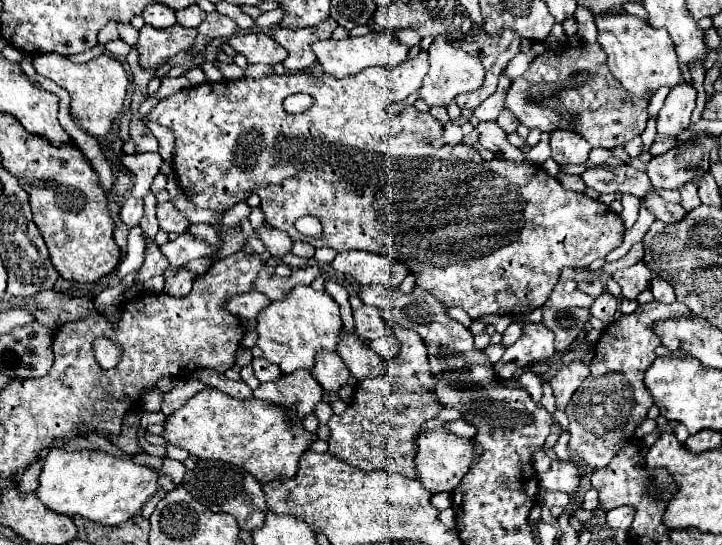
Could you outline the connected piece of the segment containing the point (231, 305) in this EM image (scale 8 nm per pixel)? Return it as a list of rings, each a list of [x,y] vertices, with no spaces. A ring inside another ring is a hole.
[[[252,291],[252,293],[242,293],[240,297],[234,297],[234,301],[228,301],[228,311],[236,313],[236,317],[240,319],[258,319],[260,311],[270,303],[272,301],[266,295]]]

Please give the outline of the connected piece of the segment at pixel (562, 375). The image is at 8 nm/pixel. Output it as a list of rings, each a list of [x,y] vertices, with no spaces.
[[[572,361],[568,365],[562,365],[556,375],[550,379],[554,397],[556,397],[556,407],[564,409],[566,403],[570,401],[572,393],[580,387],[580,383],[590,375],[590,369],[584,361]]]

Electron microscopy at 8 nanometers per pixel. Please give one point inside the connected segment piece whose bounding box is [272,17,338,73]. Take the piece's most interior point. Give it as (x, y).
(297, 42)

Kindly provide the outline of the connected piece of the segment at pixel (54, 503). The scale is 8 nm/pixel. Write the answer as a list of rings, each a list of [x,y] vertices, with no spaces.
[[[50,449],[42,463],[42,473],[38,477],[38,489],[36,497],[42,505],[46,505],[50,511],[68,515],[68,517],[84,517],[90,521],[96,521],[100,525],[120,525],[134,517],[142,505],[158,491],[158,475],[142,465],[136,465],[132,459],[118,459],[114,455],[108,455],[104,451],[74,451],[68,453],[64,449]]]

